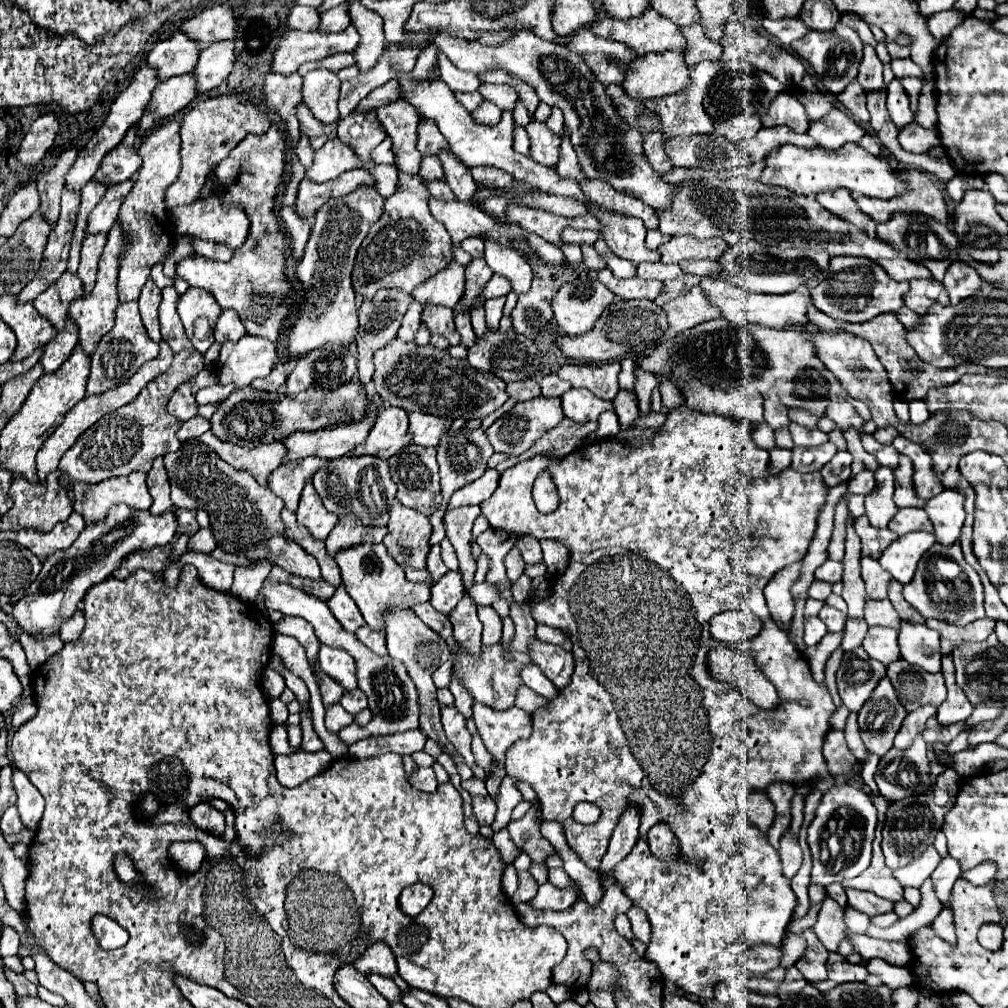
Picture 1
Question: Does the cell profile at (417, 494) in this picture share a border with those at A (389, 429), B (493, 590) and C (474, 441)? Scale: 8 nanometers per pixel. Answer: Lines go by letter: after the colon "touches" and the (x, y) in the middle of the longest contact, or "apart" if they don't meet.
A: touches (398, 450)
B: apart
C: touches (438, 477)

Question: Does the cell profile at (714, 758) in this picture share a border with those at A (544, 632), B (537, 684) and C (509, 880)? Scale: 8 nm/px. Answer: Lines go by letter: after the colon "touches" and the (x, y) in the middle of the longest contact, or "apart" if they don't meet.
A: touches (559, 630)
B: touches (554, 696)
C: apart

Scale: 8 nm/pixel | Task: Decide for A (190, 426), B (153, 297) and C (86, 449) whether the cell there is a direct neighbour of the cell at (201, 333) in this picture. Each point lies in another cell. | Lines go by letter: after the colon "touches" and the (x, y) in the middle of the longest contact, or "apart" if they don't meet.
A: apart
B: apart
C: touches (184, 328)

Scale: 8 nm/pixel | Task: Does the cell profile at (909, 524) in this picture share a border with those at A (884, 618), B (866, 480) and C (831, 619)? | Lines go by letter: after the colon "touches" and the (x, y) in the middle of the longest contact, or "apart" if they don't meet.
A: apart
B: apart
C: apart

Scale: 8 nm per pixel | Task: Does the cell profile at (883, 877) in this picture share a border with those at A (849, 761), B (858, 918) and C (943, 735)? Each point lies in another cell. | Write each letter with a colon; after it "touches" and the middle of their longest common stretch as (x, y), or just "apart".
A: apart
B: apart
C: apart

